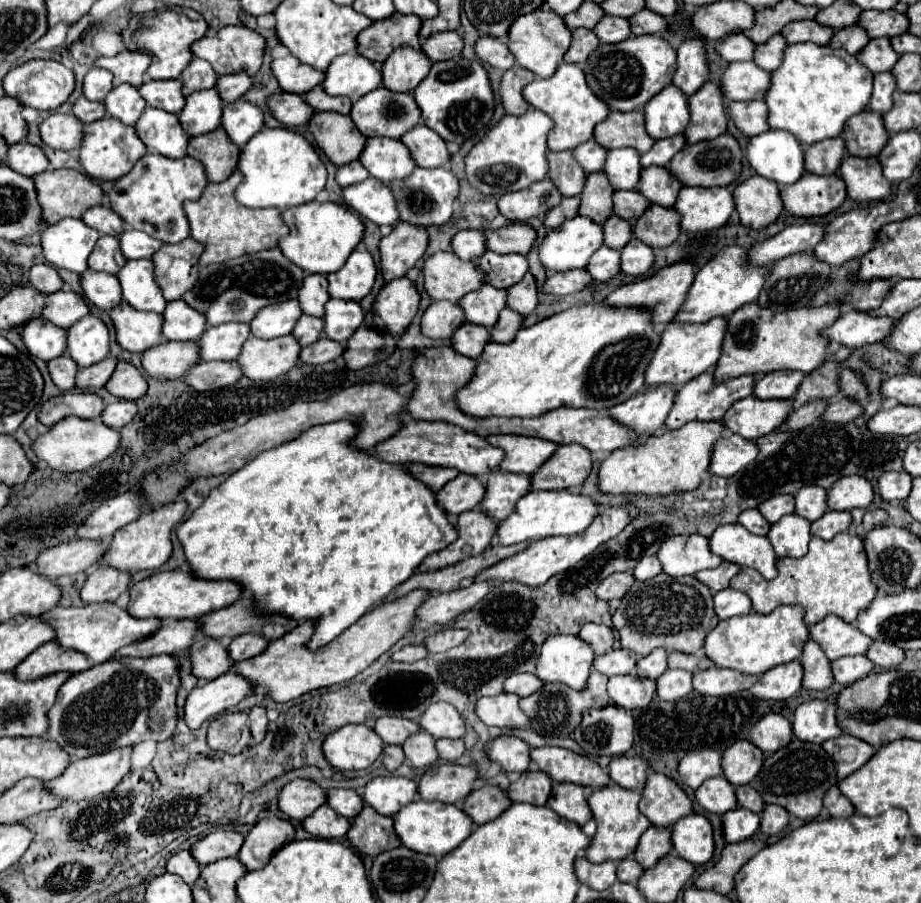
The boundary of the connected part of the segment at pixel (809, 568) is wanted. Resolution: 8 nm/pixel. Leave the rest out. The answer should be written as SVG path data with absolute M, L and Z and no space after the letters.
M842 533L832 541L812 537L810 551L800 557L778 559L778 577L766 581L758 571L742 569L730 583L732 589L746 593L752 599L756 613L772 613L780 605L802 605L806 609L806 623L818 623L826 615L834 613L848 623L854 623L858 613L864 611L876 597L876 585L872 583L868 557L860 537Z

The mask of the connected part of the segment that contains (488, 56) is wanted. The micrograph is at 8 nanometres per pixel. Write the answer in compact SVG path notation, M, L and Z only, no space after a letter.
M480 37L478 43L476 43L476 53L478 53L478 59L486 65L492 65L496 69L502 69L502 71L508 71L516 65L516 59L514 55L510 53L508 45L504 43L504 39L498 39L498 37Z

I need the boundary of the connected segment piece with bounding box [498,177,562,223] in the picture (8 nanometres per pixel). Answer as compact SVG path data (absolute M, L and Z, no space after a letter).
M546 177L546 179L526 187L526 191L502 195L498 199L498 209L510 221L526 223L538 215L546 217L546 211L554 209L560 201L562 201L560 191L556 191L554 183Z

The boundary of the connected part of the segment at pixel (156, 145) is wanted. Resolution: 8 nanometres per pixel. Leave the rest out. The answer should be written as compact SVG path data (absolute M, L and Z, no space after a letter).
M146 107L136 123L136 131L150 151L172 159L186 157L190 135L186 135L174 113Z

